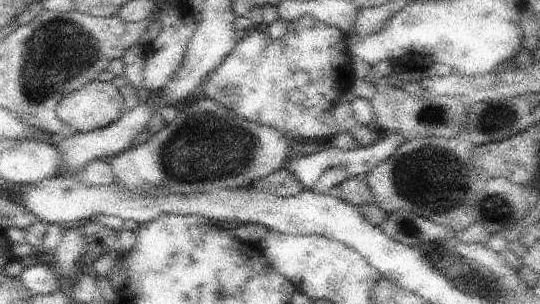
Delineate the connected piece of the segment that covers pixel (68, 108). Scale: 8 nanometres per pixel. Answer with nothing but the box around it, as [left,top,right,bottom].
[56,80,125,133]

